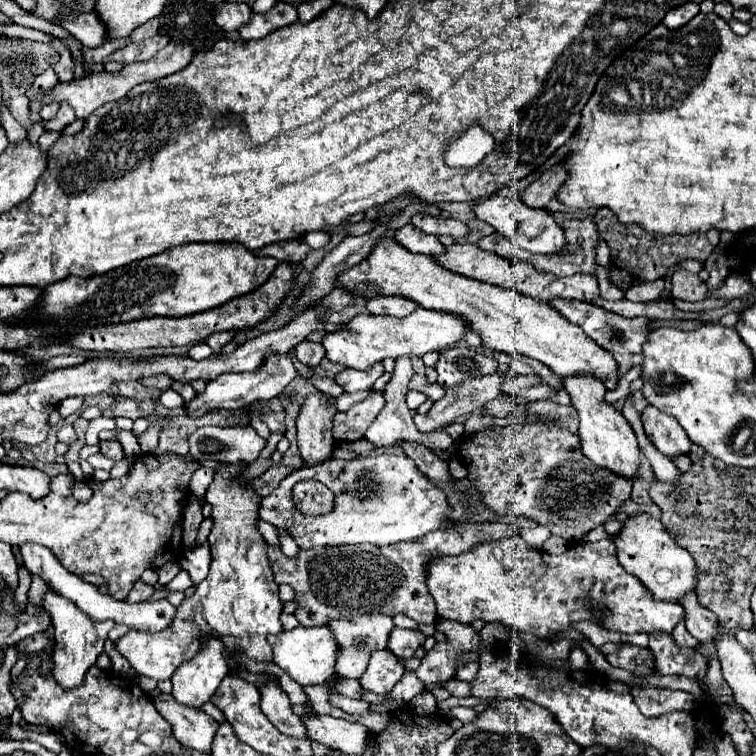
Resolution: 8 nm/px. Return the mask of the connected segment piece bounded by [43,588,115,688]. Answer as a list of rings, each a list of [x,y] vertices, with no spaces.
[[[47,588],[47,592],[43,594],[43,608],[49,612],[53,628],[55,628],[55,652],[53,652],[55,668],[53,668],[53,674],[57,676],[57,682],[65,688],[81,686],[89,666],[93,666],[97,656],[103,652],[107,632],[115,626],[115,622],[113,620],[107,620],[107,622],[91,620],[83,610],[79,610],[75,606],[75,602],[57,594],[51,588]]]

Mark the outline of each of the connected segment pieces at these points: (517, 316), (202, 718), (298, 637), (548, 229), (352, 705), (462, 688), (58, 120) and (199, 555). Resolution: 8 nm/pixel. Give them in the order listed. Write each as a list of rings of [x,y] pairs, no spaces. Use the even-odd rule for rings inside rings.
[[[393,238],[377,242],[377,250],[373,250],[361,266],[353,266],[349,274],[341,276],[341,286],[365,300],[375,296],[403,296],[417,302],[421,308],[455,314],[481,338],[485,350],[535,358],[559,376],[593,374],[601,378],[609,390],[617,386],[619,368],[613,356],[607,350],[601,350],[579,326],[565,322],[565,318],[549,308],[547,302],[515,294],[501,286],[489,286],[487,282],[473,282],[471,278],[449,274],[445,268],[437,266],[431,256],[411,254],[393,242]]]
[[[161,694],[153,700],[157,712],[171,724],[173,736],[185,746],[209,754],[213,734],[217,732],[217,722],[199,708],[179,704],[173,694]]]
[[[297,626],[289,632],[281,634],[271,634],[267,642],[273,648],[273,662],[285,670],[297,684],[309,686],[309,684],[321,684],[329,682],[333,678],[333,668],[335,668],[335,656],[337,656],[337,642],[333,640],[331,632],[327,626]]]
[[[495,194],[495,196],[475,202],[473,212],[479,220],[491,224],[499,234],[507,236],[517,246],[521,246],[533,254],[557,254],[557,250],[561,250],[561,246],[565,246],[565,234],[557,226],[553,214],[547,210],[529,210],[519,200],[511,200],[507,196]]]
[[[329,694],[329,704],[349,712],[349,714],[369,714],[369,704],[363,700],[355,700],[355,698],[347,698],[341,694]]]
[[[451,678],[447,680],[445,684],[441,684],[451,696],[457,696],[457,698],[463,698],[463,696],[469,696],[469,684],[467,682],[461,682],[457,678]]]
[[[61,104],[57,116],[53,120],[45,120],[43,122],[43,130],[45,132],[61,132],[67,124],[75,122],[75,112],[69,104]]]
[[[203,544],[191,552],[185,552],[183,558],[179,560],[181,568],[187,570],[187,574],[191,576],[193,584],[199,584],[201,580],[205,580],[205,574],[209,570],[209,544]]]

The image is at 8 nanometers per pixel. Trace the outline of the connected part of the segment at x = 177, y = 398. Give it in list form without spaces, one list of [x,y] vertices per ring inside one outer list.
[[[171,388],[161,394],[159,401],[169,409],[184,406],[184,400],[181,395]]]

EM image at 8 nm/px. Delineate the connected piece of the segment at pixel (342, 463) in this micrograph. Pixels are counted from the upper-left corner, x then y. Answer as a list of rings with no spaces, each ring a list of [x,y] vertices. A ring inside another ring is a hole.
[[[377,454],[377,456],[361,456],[355,460],[325,460],[323,464],[315,466],[303,466],[295,470],[291,476],[287,476],[279,488],[263,498],[261,516],[265,522],[273,524],[277,530],[287,530],[291,538],[297,542],[301,550],[317,548],[317,546],[339,546],[339,544],[375,544],[375,546],[387,546],[397,544],[401,540],[417,540],[433,530],[441,528],[441,522],[451,516],[451,508],[445,500],[443,490],[439,490],[435,484],[425,478],[415,462],[411,458],[405,458],[405,454]],[[301,480],[319,480],[333,492],[333,510],[321,516],[303,516],[295,504],[291,502],[291,490]]]

